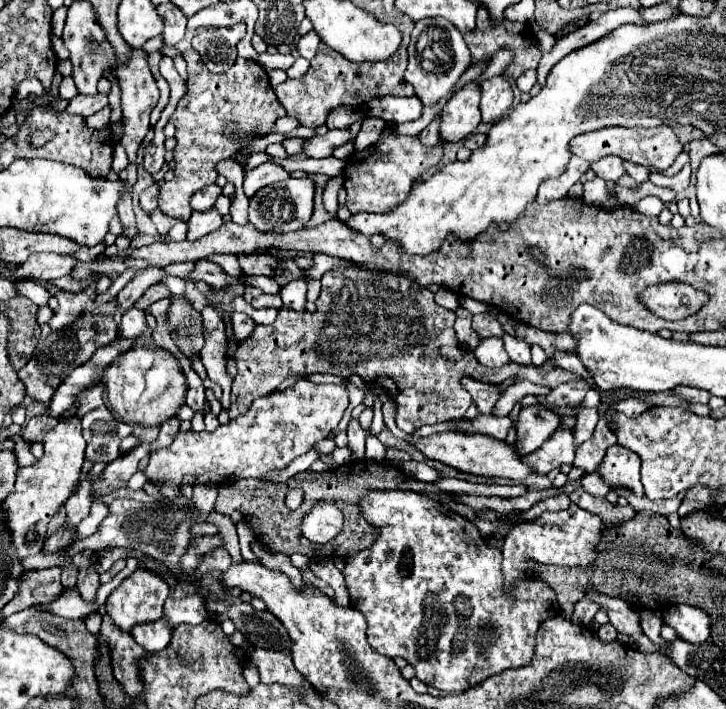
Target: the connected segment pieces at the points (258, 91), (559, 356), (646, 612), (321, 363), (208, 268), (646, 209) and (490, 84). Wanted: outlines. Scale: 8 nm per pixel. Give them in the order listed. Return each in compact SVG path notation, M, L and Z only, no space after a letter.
M195 49L185 51L183 57L189 71L187 93L181 97L169 119L177 127L177 169L175 179L161 185L159 209L171 217L187 221L191 217L191 195L217 179L217 171L213 169L215 163L221 159L235 159L241 153L245 139L253 137L253 133L273 133L273 123L285 115L285 109L279 105L279 99L269 85L269 77L257 61L237 57L229 71L215 75L203 65L203 59Z
M557 352L553 356L551 356L550 359L552 359L557 366L565 370L578 373L579 375L584 377L586 381L589 381L589 387L595 387L593 379L591 379L591 373L589 373L587 369L585 369L577 354Z
M643 609L641 611L641 627L643 627L643 633L661 649L667 649L667 645L671 645L669 641L665 641L659 633L661 633L661 613L659 611L651 611L651 609Z
M337 265L337 267L333 267L331 271L327 271L327 273L321 277L321 285L323 285L323 287L321 287L321 295L319 295L319 299L317 299L317 313L293 313L291 309L283 307L283 309L279 311L279 317L277 317L277 321L275 321L273 325L257 325L255 331L253 331L247 339L239 341L239 345L237 345L237 349L235 349L235 357L233 357L233 363L235 363L235 367L237 367L237 377L235 377L233 389L231 389L229 417L235 419L237 415L245 413L247 405L251 405L257 397L263 397L263 395L273 393L273 391L283 383L283 379L287 379L287 377L291 377L291 375L331 373L331 375L339 375L339 377L345 379L345 377L349 377L351 373L357 373L359 377L363 377L363 379L367 381L369 387L373 387L373 389L387 389L387 391L389 391L389 395L393 397L393 401L397 403L397 409L399 409L399 411L397 411L397 427L399 427L401 431L405 431L405 433L413 433L413 431L417 431L421 425L433 425L433 423L441 423L441 421L449 421L449 419L457 419L457 417L463 417L463 415L465 415L467 407L471 405L471 395L469 395L469 393L461 387L461 383L459 383L459 379L461 379L463 375L471 375L471 377L475 377L475 379L479 379L479 381L485 381L485 383L499 383L499 381L503 381L503 379L509 377L507 373L513 371L513 367L515 367L513 363L509 363L509 365L503 367L503 369L489 369L489 367L483 367L483 365L477 361L477 357L473 355L473 351L465 351L465 349L459 345L459 341L457 341L457 337L455 337L455 331L453 331L455 311L449 311L449 309L437 305L435 299L433 299L433 293L431 293L429 289L417 285L415 281L409 281L407 277L397 277L397 275L391 275L391 287L373 287L375 283L381 283L381 275L379 275L379 273L365 271L365 269L357 267L357 265Z
M207 259L197 261L195 267L193 267L193 271L189 271L187 279L193 281L193 283L203 281L203 283L213 285L213 287L223 287L225 285L225 273L223 273L223 269L219 265L215 265L215 263L207 261Z
M645 197L645 199L641 199L641 203L637 203L633 207L643 215L659 215L663 211L665 203L659 197Z
M493 77L481 85L481 115L483 121L497 121L507 115L513 105L513 89L503 77Z

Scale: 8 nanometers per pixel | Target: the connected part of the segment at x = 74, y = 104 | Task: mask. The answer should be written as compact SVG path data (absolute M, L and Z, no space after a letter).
M97 93L97 95L93 95L93 97L77 95L77 97L73 97L73 99L69 101L69 105L67 105L65 111L71 113L71 115L89 117L89 115L101 111L105 105L107 105L107 95L101 95L101 93Z

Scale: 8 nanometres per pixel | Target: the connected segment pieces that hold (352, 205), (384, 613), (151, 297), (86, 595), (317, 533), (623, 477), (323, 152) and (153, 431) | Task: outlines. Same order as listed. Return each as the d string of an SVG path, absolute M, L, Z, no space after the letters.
M387 123L379 141L365 151L353 151L347 157L347 165L343 171L345 191L347 191L347 209L351 213L359 211L375 211L375 213L389 213L395 205L403 203L409 197L411 185L431 167L435 167L443 159L443 145L441 141L435 147L423 147L419 135L397 135L397 123Z
M388 490L369 493L359 501L363 517L379 529L379 539L365 551L347 559L343 575L351 605L357 607L369 627L369 645L387 657L405 657L417 671L417 679L445 693L461 693L505 669L517 669L531 661L539 625L557 615L555 591L537 577L515 581L511 595L503 587L501 551L487 543L475 523L439 505L427 493Z
M155 283L155 285L151 285L151 287L143 293L143 297L141 297L141 299L137 299L137 301L135 301L135 307L145 311L151 303L161 301L161 299L167 299L167 297L171 297L171 291L167 289L167 285L165 285L165 283Z
M87 569L87 571L79 571L79 579L77 579L77 589L83 597L85 603L95 605L97 599L97 591L99 591L101 583L99 583L99 573L95 569Z
M323 501L305 515L301 531L307 539L315 543L327 543L339 533L341 525L343 525L341 511L333 503Z
M611 445L605 451L603 461L595 469L601 475L603 483L609 487L625 487L635 495L643 497L644 487L641 483L641 461L635 451L625 449L623 445Z
M333 129L333 131L327 131L325 135L315 135L311 139L305 139L303 155L315 157L315 159L329 157L335 147L347 143L349 139L351 139L351 135L347 129Z
M135 425L133 427L133 435L137 435L141 441L153 441L159 435L159 427L141 427L141 425Z

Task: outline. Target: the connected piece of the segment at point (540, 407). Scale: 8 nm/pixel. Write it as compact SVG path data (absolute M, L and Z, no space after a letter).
M535 403L531 407L521 409L519 419L515 421L517 425L517 451L523 455L539 449L551 433L559 427L559 413L547 409L543 403Z

